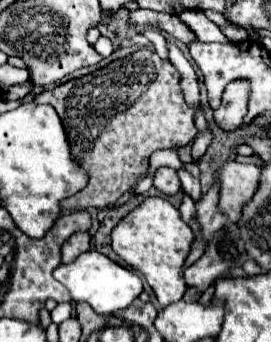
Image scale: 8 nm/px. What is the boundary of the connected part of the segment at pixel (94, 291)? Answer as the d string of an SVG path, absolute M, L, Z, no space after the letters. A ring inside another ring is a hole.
M91 250L81 254L71 264L61 264L53 272L53 276L71 292L73 302L87 302L97 314L111 314L115 310L123 310L131 306L131 302L143 292L143 282L133 270L127 270L109 260L107 256Z

